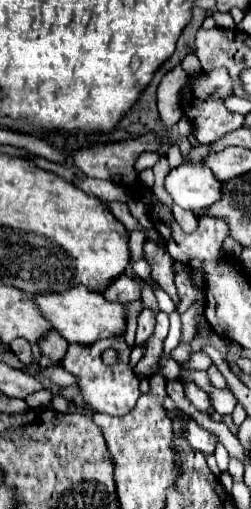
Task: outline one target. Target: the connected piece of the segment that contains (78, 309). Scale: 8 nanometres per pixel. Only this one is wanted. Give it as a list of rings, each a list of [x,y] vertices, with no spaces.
[[[76,286],[66,290],[64,294],[40,294],[34,298],[42,314],[52,322],[56,332],[64,336],[68,342],[76,344],[94,344],[104,338],[112,336],[122,336],[128,326],[128,308],[120,302],[110,302],[106,300],[100,292],[90,292],[84,286]]]

